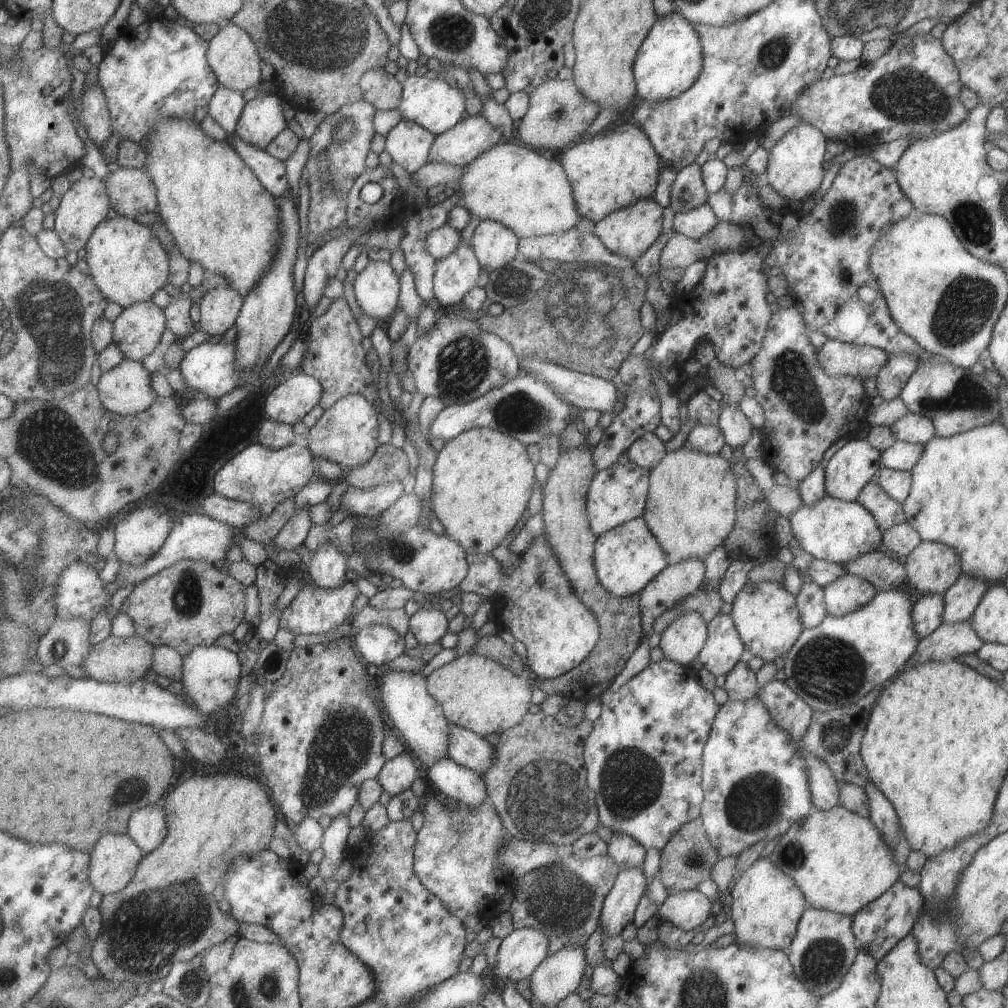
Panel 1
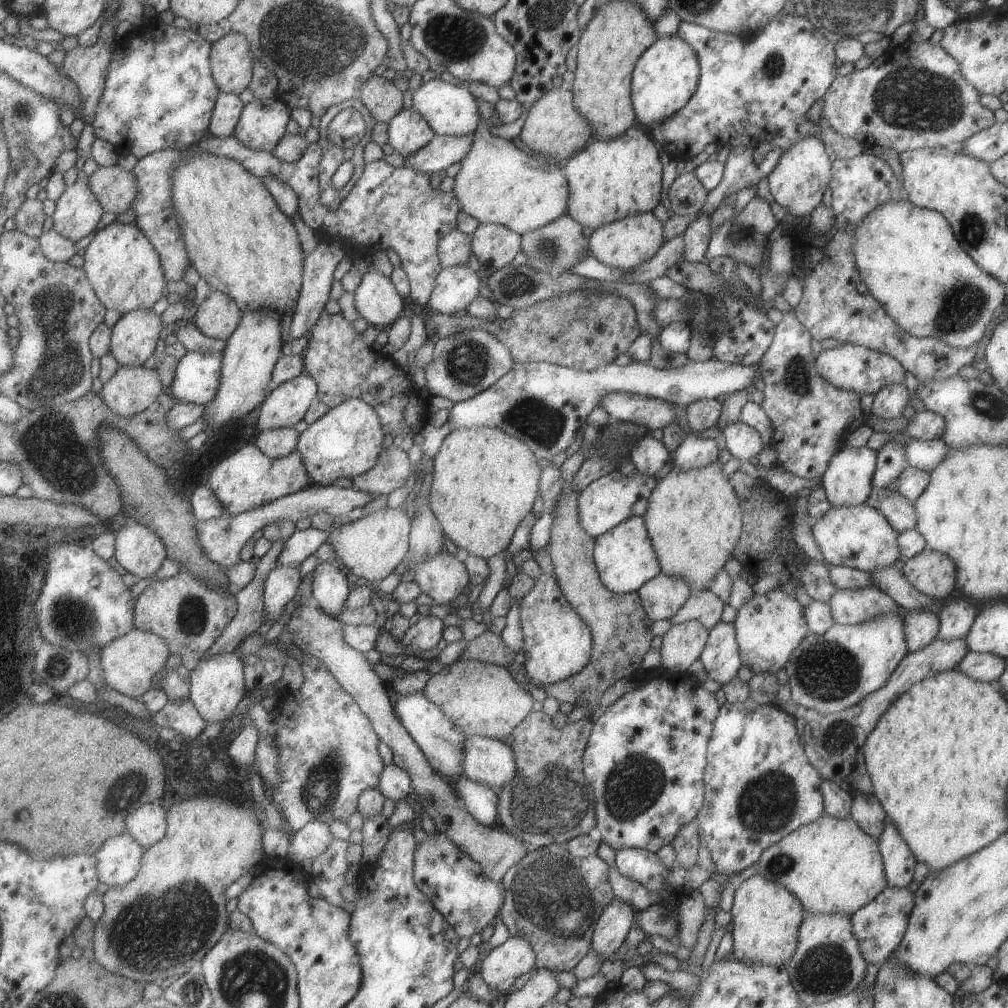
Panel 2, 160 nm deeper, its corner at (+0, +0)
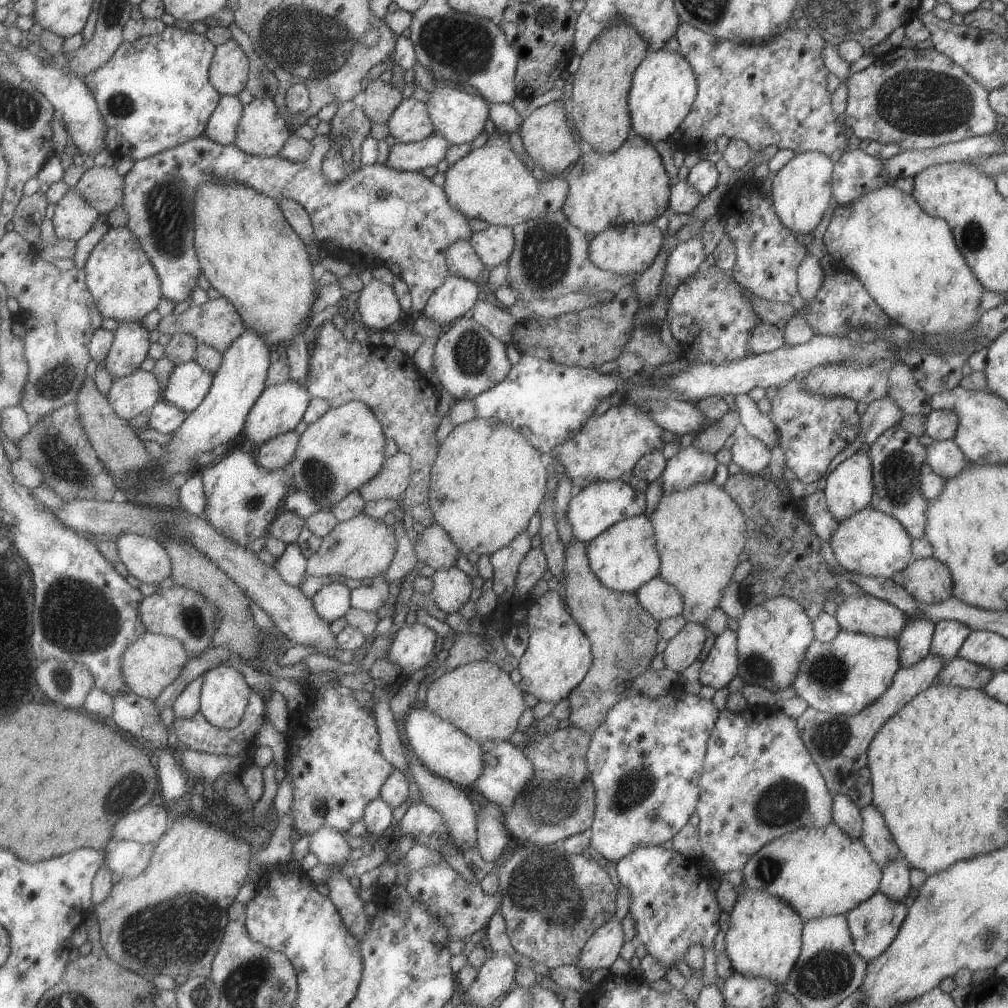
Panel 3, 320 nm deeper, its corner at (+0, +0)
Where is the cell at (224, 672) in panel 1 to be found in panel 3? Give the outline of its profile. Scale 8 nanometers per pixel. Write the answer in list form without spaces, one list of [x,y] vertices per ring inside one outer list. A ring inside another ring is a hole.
[[[221,664],[204,674],[201,712],[219,728],[237,728],[248,710],[253,688],[237,668]]]

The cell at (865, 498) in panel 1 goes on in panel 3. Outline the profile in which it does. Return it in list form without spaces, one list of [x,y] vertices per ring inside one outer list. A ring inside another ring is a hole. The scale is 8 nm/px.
[[[897,422],[892,427],[886,428],[869,446],[867,452],[872,464],[873,494],[871,495],[870,506],[875,510],[892,516],[910,534],[912,539],[924,536],[926,527],[925,511],[929,501],[920,493],[920,470],[925,464],[926,448],[917,441],[917,437],[905,432]]]

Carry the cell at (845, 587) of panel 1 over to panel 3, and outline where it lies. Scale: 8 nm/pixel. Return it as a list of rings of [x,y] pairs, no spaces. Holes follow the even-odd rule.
[[[871,595],[846,597],[834,617],[845,632],[894,641],[907,622],[907,616],[894,604]]]

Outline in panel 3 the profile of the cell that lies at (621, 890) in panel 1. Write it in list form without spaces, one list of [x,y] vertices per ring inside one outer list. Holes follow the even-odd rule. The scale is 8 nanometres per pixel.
[[[613,916],[589,936],[581,947],[574,965],[580,971],[608,969],[619,956],[619,950],[624,941],[621,922]]]

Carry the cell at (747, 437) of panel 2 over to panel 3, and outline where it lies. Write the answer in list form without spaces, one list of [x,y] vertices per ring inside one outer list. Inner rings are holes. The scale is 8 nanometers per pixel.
[[[751,435],[734,440],[730,447],[732,462],[739,466],[741,472],[757,477],[759,472],[768,468],[769,449]]]

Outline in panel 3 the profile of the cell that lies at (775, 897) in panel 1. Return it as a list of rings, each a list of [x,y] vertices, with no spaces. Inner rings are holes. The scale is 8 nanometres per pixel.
[[[746,889],[739,896],[729,916],[724,942],[734,972],[783,984],[800,953],[803,923],[800,916],[776,896],[753,889]]]

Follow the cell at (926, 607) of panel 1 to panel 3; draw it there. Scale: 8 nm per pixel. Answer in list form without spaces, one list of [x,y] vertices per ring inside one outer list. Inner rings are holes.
[[[907,619],[896,640],[900,667],[917,664],[929,655],[933,631],[934,623],[929,619]]]

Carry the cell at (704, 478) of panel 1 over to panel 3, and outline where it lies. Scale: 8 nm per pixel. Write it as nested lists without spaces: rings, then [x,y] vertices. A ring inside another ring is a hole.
[[[711,481],[694,484],[691,488],[662,494],[657,507],[649,517],[654,530],[656,549],[660,558],[658,575],[670,584],[682,596],[680,614],[687,623],[706,626],[707,617],[718,607],[723,591],[735,566],[737,556],[744,550],[746,539],[746,520],[737,503],[722,489]]]

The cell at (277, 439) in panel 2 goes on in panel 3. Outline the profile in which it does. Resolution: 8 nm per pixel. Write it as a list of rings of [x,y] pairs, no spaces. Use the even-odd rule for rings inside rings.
[[[289,431],[263,443],[258,450],[259,464],[270,471],[289,468],[289,464],[296,458],[300,438],[297,432]]]

